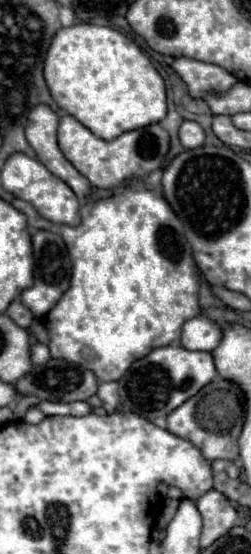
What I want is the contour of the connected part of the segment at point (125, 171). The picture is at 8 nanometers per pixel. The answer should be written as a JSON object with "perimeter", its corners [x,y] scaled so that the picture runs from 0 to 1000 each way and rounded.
{"perimeter":[[[279,206],[247,209],[239,227],[231,227],[231,264],[239,264],[247,278],[263,282],[263,289],[327,318],[343,318],[367,336],[422,339],[422,343],[478,339],[510,321],[526,321],[526,318],[574,321],[606,307],[637,303],[653,292],[653,282],[669,274],[669,256],[677,256],[677,245],[637,224],[598,224],[558,235],[494,238],[486,245],[470,245],[462,253],[438,253],[438,256],[382,249],[343,227],[327,227]]]}

